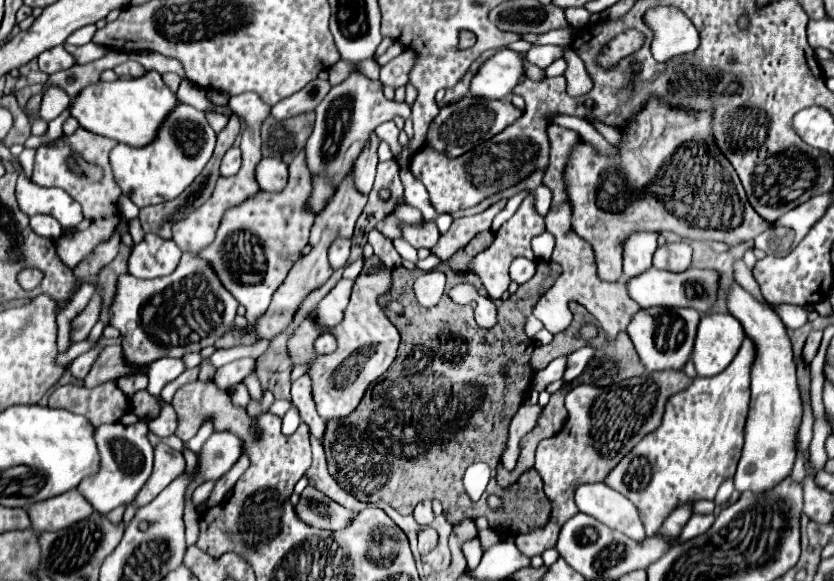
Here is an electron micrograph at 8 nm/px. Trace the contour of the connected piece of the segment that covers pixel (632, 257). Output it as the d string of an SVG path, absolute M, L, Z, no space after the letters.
M636 232L623 244L624 278L634 278L652 266L652 256L656 252L656 232Z

